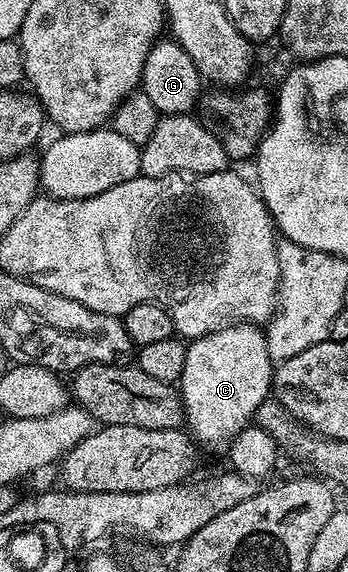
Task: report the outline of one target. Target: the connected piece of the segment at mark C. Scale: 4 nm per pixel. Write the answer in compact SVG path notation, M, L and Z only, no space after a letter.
M226 325L187 345L185 371L181 371L177 392L183 398L186 428L196 442L211 449L230 446L235 436L252 424L255 412L272 389L273 362L269 359L267 334L260 326Z

